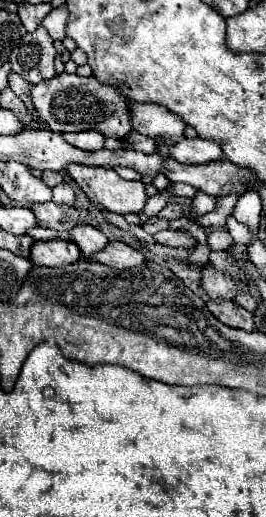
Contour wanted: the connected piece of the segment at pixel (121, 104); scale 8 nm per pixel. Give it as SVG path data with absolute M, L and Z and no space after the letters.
M60 74L48 82L40 82L32 86L32 104L52 132L64 134L64 132L96 130L104 136L124 140L132 130L128 108L130 104L124 98L124 94L120 94L116 86L100 84L94 76L84 78L78 74Z

